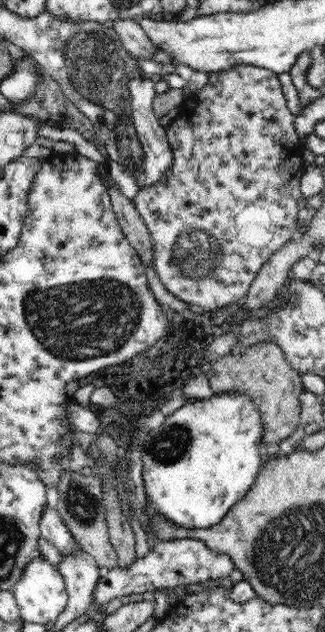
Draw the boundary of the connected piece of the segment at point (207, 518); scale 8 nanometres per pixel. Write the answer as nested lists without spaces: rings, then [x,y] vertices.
[[[226,391],[212,394],[212,397],[186,401],[166,416],[159,427],[152,428],[145,441],[138,445],[145,495],[149,505],[156,514],[164,516],[178,527],[200,529],[220,523],[228,509],[248,493],[263,468],[261,443],[263,418],[247,393]]]

